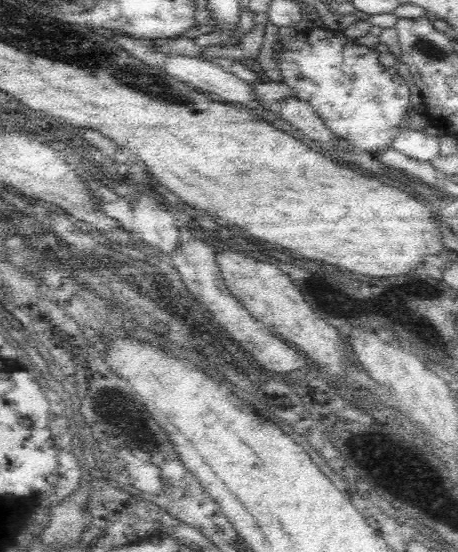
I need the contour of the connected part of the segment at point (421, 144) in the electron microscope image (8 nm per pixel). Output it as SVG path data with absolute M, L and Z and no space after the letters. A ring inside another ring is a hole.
M410 125L399 126L392 148L420 162L433 160L439 156L439 136L428 134L425 129L415 129Z

